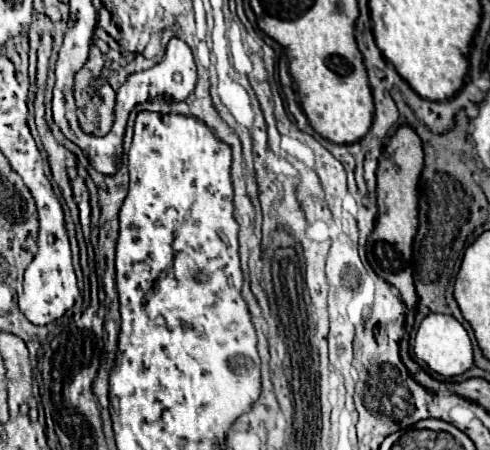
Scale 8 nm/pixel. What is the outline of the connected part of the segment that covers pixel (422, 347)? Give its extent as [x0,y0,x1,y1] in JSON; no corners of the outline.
[413,315,473,377]

